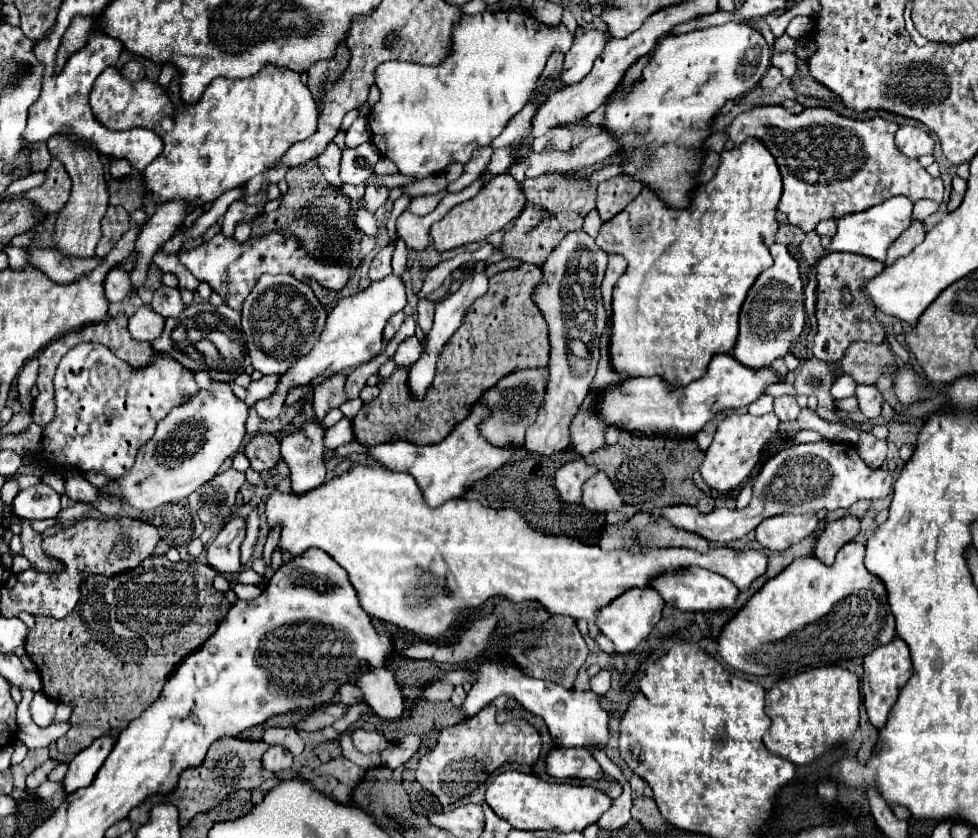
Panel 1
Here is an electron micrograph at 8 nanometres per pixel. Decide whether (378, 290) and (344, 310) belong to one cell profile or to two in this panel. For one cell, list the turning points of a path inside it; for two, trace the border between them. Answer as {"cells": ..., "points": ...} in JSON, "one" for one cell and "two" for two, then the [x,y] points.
{"cells":"one","points":[[364,305]]}

